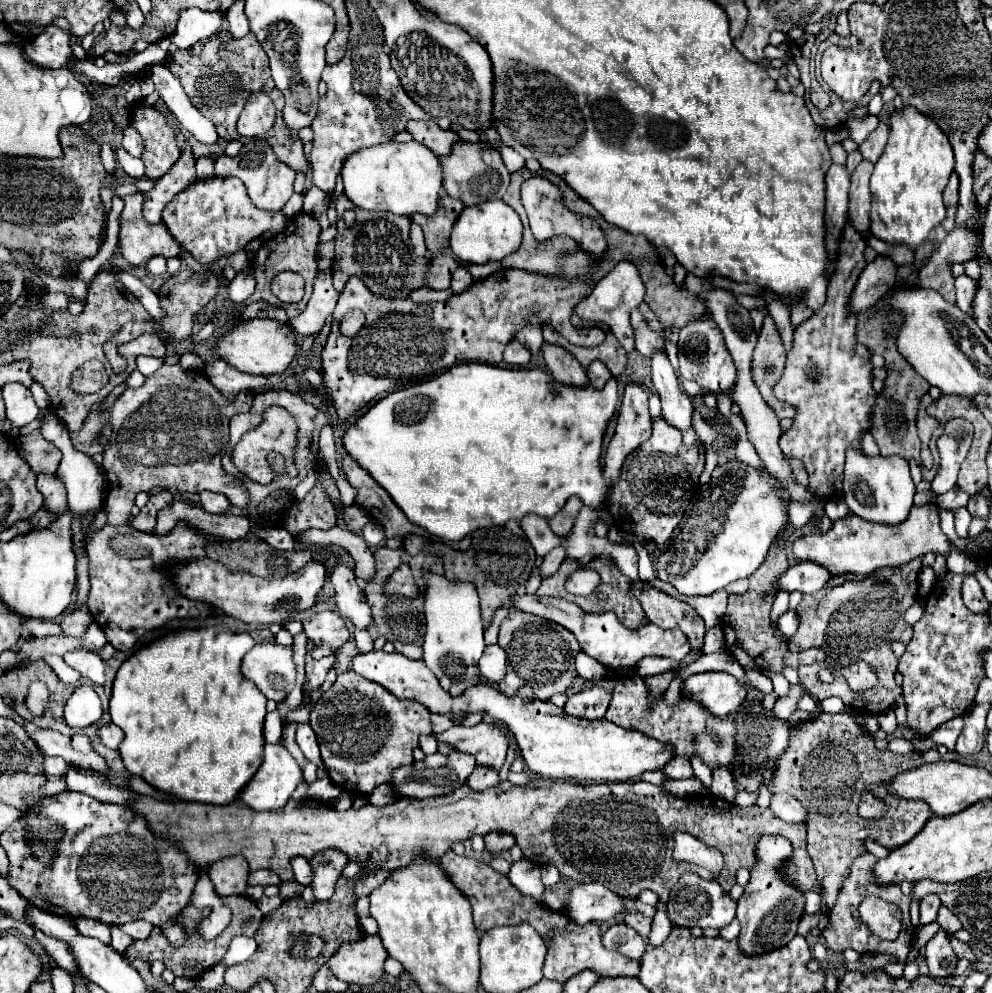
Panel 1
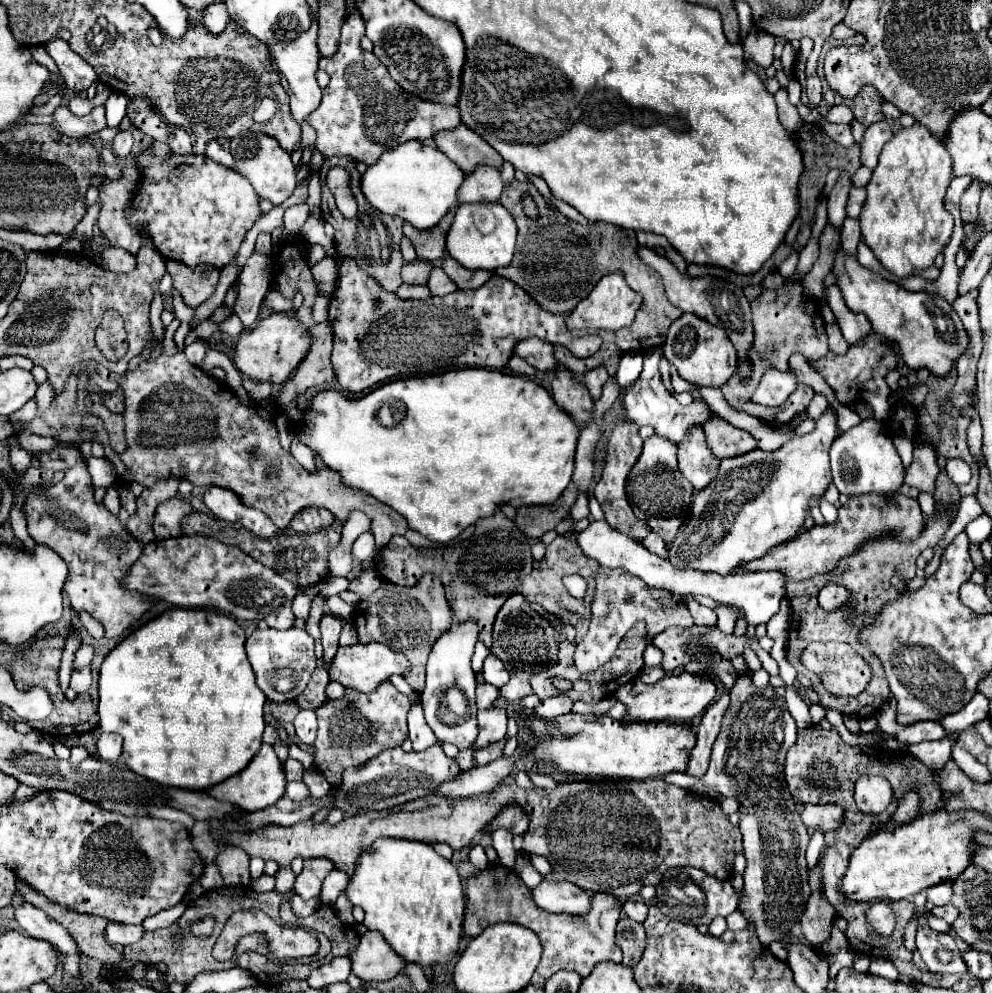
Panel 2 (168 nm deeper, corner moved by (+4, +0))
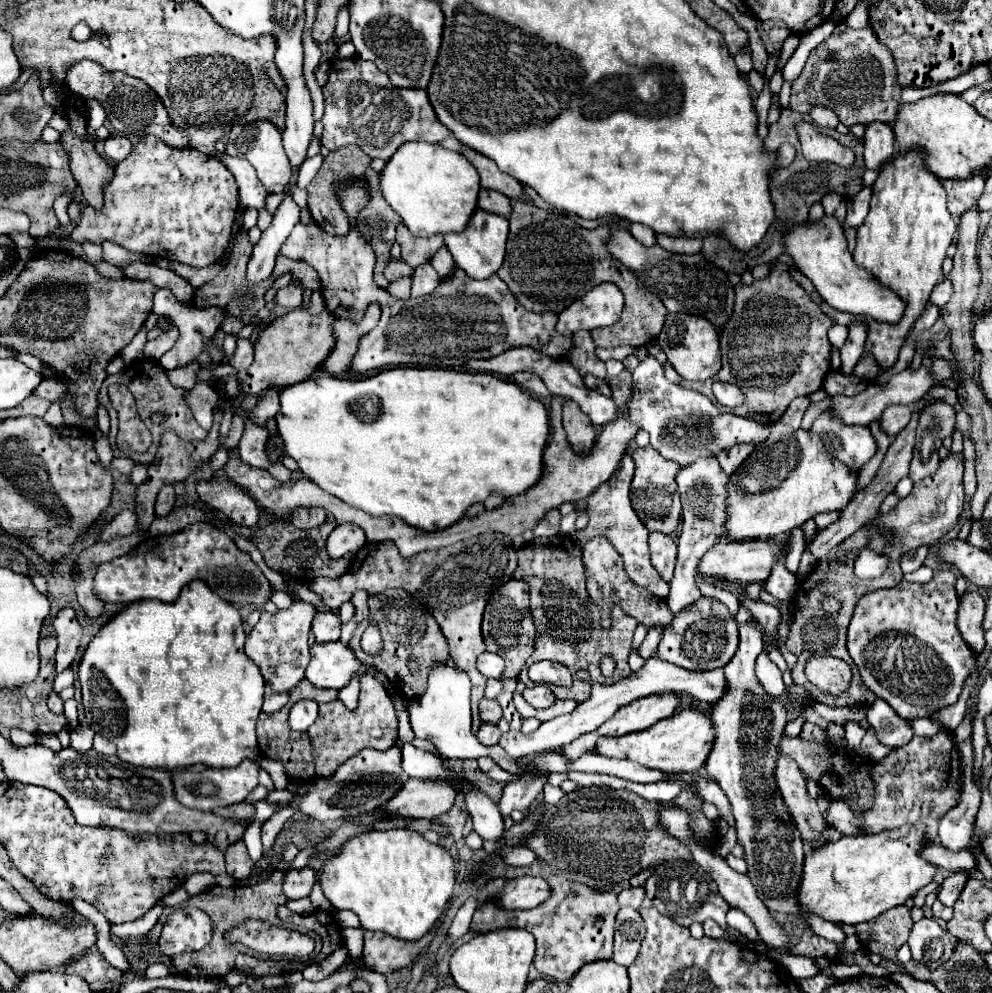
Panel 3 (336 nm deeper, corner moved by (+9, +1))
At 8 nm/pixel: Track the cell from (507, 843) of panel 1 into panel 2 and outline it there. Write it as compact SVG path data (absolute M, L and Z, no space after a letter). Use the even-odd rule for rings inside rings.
M508 807L508 809L504 809L504 811L488 825L486 835L492 837L492 833L494 833L496 829L508 829L514 837L516 837L516 835L522 835L522 833L528 829L528 815L526 815L522 809L518 809L518 807Z

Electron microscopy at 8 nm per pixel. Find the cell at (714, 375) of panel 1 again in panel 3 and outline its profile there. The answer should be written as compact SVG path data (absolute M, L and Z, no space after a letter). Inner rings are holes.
M667 314L663 332L659 334L659 344L667 354L667 360L673 364L677 374L685 380L707 380L721 370L721 352L719 352L719 332L701 316L691 314Z

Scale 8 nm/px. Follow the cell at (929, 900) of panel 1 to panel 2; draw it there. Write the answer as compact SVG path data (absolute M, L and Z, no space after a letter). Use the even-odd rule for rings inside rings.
M944 883L944 885L934 885L932 889L926 891L928 893L928 901L932 901L934 905L946 905L950 903L950 895L952 895L952 883Z

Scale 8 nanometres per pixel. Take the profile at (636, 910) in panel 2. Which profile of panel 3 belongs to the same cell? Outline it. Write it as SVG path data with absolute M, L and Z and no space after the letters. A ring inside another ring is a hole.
M639 886L639 888L623 888L619 892L619 904L621 906L631 906L631 908L639 908L641 902L645 898L645 888Z

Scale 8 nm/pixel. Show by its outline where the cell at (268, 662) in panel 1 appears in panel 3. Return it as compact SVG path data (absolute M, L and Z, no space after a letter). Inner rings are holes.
M295 600L289 608L279 610L275 614L263 612L261 620L251 630L245 642L245 652L255 664L259 664L265 682L275 692L289 692L293 686L299 684L299 680L303 680L303 672L311 658L307 636L309 636L309 628L315 614L317 610L313 608L313 604Z

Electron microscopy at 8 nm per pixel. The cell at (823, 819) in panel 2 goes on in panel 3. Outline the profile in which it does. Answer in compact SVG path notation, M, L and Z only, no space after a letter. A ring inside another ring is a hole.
M943 728L931 738L913 736L903 748L891 750L883 760L871 768L871 780L875 784L873 808L861 814L853 814L847 802L833 802L827 810L827 824L843 836L853 834L877 834L903 824L923 822L923 838L935 842L941 816L951 810L961 796L961 756L955 746L951 730Z

